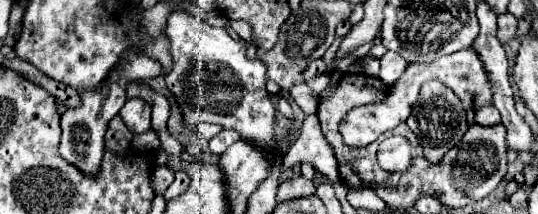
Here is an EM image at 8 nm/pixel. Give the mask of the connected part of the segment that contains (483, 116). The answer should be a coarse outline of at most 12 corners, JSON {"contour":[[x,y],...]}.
{"contour":[[494,106],[478,110],[474,120],[480,126],[500,122],[500,112]]}

